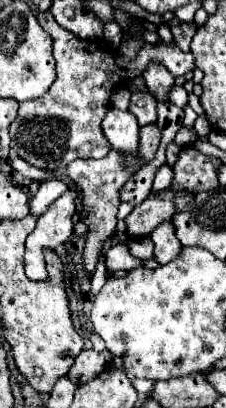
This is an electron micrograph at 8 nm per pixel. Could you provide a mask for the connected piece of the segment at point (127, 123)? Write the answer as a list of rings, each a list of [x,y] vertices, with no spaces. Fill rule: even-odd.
[[[109,109],[105,119],[101,121],[101,129],[105,137],[109,139],[111,147],[121,151],[127,161],[131,161],[131,155],[137,155],[139,147],[139,125],[135,115],[129,111],[115,111]]]

